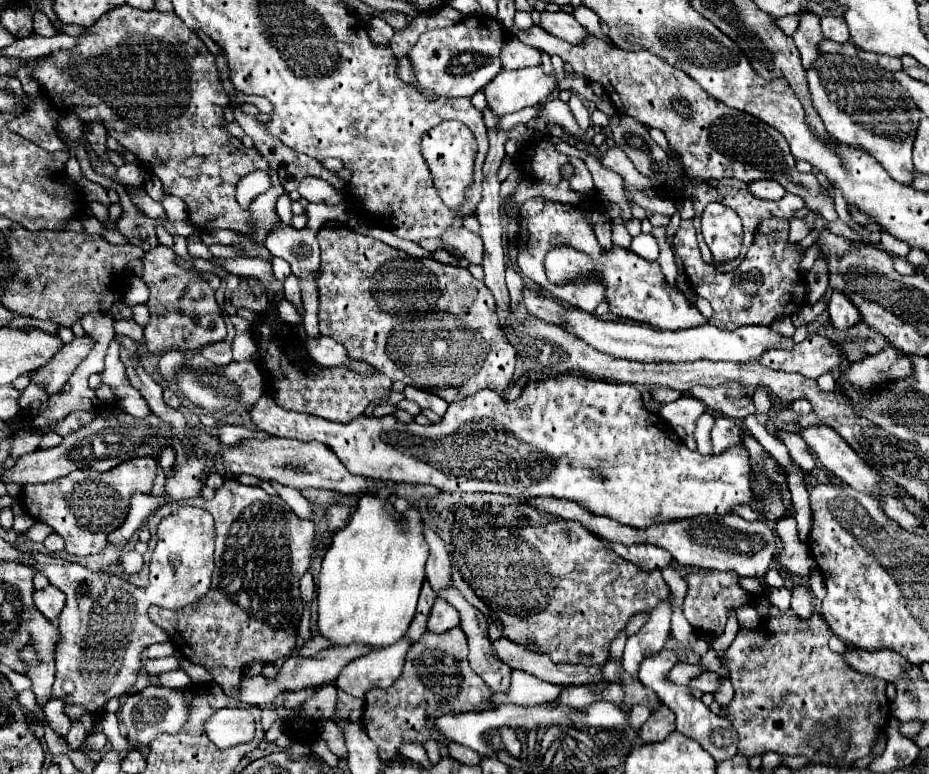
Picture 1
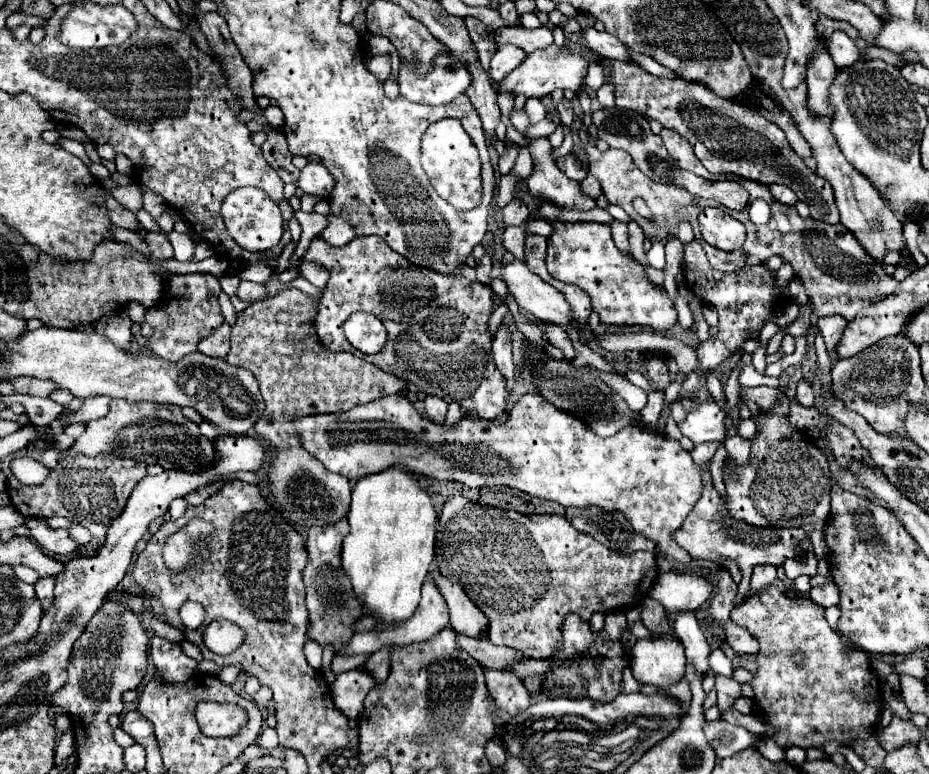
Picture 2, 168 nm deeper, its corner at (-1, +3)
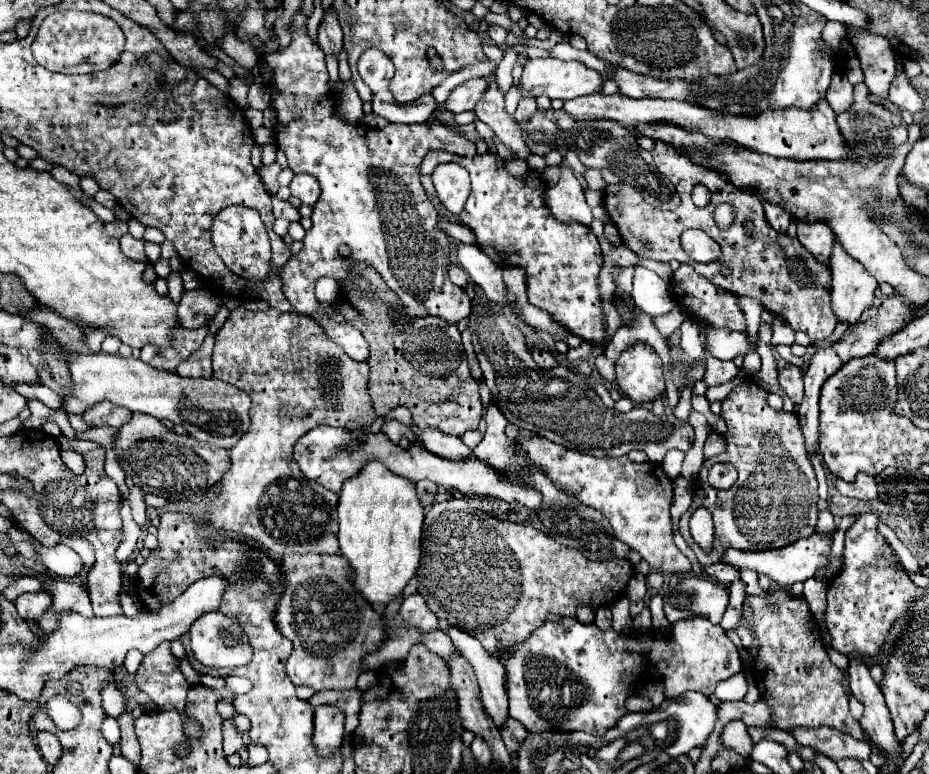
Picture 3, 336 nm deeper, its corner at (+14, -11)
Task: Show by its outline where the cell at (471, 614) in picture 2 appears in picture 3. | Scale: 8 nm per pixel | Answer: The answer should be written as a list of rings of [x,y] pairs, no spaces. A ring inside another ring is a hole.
[[[454,626],[448,628],[446,634],[452,638],[454,646],[472,664],[478,684],[480,684],[484,708],[490,714],[490,718],[494,720],[494,724],[498,726],[498,730],[502,730],[508,720],[508,696],[504,690],[504,666],[500,666],[500,662],[494,656],[490,656],[484,650],[484,646],[480,642],[476,642],[476,638],[472,638],[470,634],[464,634],[462,630],[454,630]]]

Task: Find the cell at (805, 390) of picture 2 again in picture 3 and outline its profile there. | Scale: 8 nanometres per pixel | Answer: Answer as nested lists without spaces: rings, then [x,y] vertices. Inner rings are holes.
[[[786,364],[778,370],[778,382],[784,388],[784,392],[788,394],[788,398],[794,404],[802,402],[802,394],[804,394],[804,384],[802,384],[802,372],[798,366],[794,364]]]

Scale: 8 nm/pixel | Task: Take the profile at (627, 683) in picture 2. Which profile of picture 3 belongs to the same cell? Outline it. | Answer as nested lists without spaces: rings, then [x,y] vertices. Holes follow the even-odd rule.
[[[644,694],[644,696],[630,696],[628,700],[626,700],[626,708],[630,710],[630,712],[646,712],[646,710],[652,710],[652,702],[650,702],[650,698]]]

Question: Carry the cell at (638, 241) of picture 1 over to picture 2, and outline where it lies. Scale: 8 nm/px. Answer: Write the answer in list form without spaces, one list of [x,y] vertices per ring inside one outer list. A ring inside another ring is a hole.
[[[653,242],[653,246],[647,250],[647,262],[653,268],[663,268],[665,266],[665,250],[661,242]]]

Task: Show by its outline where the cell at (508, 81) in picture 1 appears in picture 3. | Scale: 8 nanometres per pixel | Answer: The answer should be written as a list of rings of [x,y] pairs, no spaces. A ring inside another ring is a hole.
[[[540,58],[540,60],[528,60],[522,74],[522,94],[524,96],[540,96],[546,94],[548,98],[578,98],[584,94],[596,94],[602,90],[602,76],[590,68],[586,68],[580,62],[564,62],[558,58]]]

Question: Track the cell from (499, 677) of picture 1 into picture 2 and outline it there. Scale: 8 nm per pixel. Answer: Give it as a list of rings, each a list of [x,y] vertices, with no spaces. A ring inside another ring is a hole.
[[[485,670],[487,688],[499,710],[515,716],[517,712],[531,706],[531,696],[527,694],[523,682],[507,670]]]

